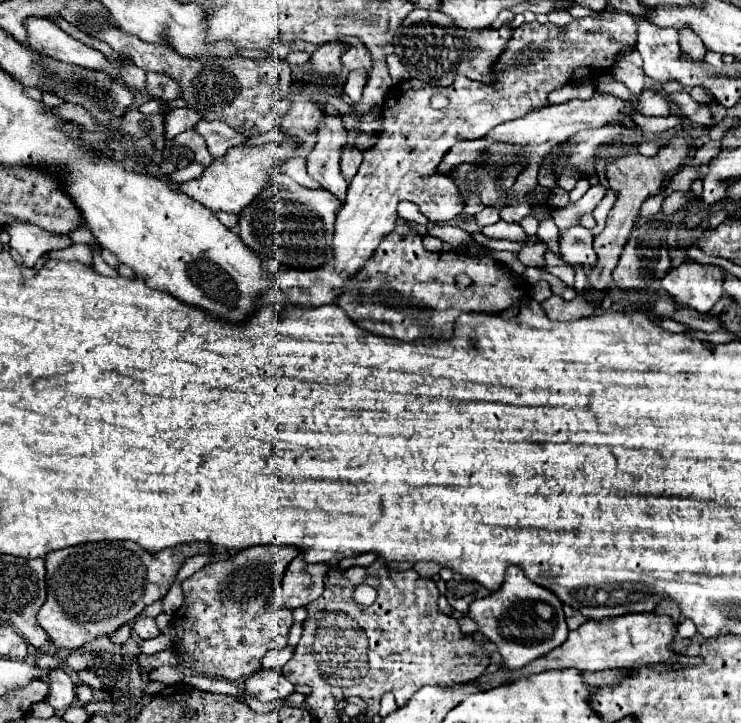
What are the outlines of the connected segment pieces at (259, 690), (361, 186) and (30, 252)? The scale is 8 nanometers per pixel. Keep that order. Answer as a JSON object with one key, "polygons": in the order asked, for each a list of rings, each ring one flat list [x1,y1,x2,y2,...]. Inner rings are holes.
{"polygons":[[[280,667,260,669,244,681,244,691,258,701,286,701,294,691,294,685,286,679]],[[602,11,600,19,594,17,586,17,586,19,576,19,574,23,570,23,568,27,560,29,552,23,540,25,540,23,524,23,522,27,514,29,514,37,506,49,506,53,500,57,498,65,494,67,494,73,498,73,498,85,482,85,480,81,470,81,466,77,456,77,452,87,432,87,426,83,420,83,418,79,410,79,404,83,394,85,394,89,390,89,382,115,384,115,384,133,378,139,378,145,370,151,364,153,364,161,358,169,358,173,352,177,350,187,348,187,348,197,344,207,340,209,338,217,336,217,336,225,334,225,334,241,332,241,332,259,326,261,320,267,312,269,294,269,290,267,289,274,284,275,282,271,276,271,274,261,272,259,264,259,264,269,270,271,274,275,274,285,268,293,264,293,260,299,260,303,268,303,272,307,300,307,300,305,308,305,308,307,320,307,320,305,332,305,336,303,338,295,344,293,344,281,356,277,366,261,370,259,370,255,376,251,376,247,380,245,380,241,390,233,390,229,394,229,396,219,398,219,398,203,400,201,412,201,420,207,420,213,432,221,432,223,446,223,454,217,458,217,464,209,464,199,455,186,455,184,444,175,436,173,438,163,442,161,444,153,458,141,464,139,482,139,492,127,510,121,510,119,518,119,534,109,540,109,546,105,546,97,550,91,564,87,566,83,574,83,580,79,594,79,596,75,604,73,618,57,620,49,628,43,632,43,632,37,636,33,634,19,626,13,618,13,618,11],[434,93,442,93,450,99,448,107,444,111,434,111,430,107,430,97]],[[12,221,6,231,10,233,8,245,20,253,24,267,34,267,36,259,40,259,40,255,44,253,74,245,68,235,52,235,30,223]]]}

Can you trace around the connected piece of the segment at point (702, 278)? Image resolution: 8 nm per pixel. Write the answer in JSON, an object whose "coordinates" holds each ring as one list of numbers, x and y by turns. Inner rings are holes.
{"coordinates":[[682,263,678,269,672,269,662,279,662,291,676,301,678,309,690,307,700,313,708,313,718,303,718,299,722,297,722,285,724,285,724,271,716,265,700,265,700,263]]}

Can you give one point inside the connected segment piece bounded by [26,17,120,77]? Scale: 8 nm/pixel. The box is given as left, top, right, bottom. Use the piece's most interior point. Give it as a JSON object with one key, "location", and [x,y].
{"location":[44,35]}

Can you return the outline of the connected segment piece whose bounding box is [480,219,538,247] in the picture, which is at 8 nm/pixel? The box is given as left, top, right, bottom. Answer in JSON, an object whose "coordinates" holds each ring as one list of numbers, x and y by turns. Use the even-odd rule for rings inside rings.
{"coordinates":[[498,221,494,225,488,225,488,227,482,227,480,233,488,239,505,239,510,241,520,241,522,245,536,245,538,239,536,237,528,237,520,225,514,225,514,223,506,223,506,221]]}

